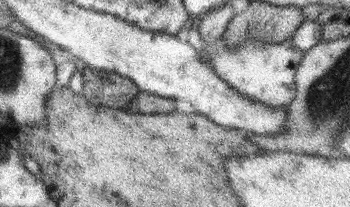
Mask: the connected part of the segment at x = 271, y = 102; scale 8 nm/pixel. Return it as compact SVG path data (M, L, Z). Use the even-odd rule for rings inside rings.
M194 26L183 37L190 47L203 53L203 58L212 67L215 75L239 95L269 108L285 108L294 98L294 77L304 53L297 49L290 39L277 44L243 42L243 46L229 50L225 48L223 36L211 46L207 46Z

